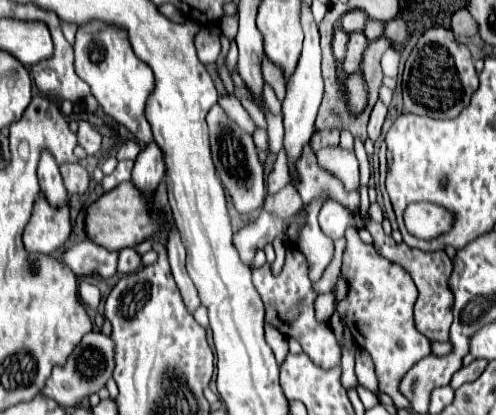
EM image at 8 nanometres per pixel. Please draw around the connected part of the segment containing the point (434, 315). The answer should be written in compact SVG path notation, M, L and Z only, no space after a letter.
M372 219L366 221L366 227L368 227L370 235L374 237L376 253L380 257L388 259L390 263L398 263L400 267L404 267L418 287L418 301L414 305L416 329L432 341L448 341L448 331L452 325L452 303L454 303L454 295L452 295L452 289L448 285L448 279L452 275L452 259L444 251L424 253L420 249L410 249L404 243L398 245L390 235L386 235L382 231L382 225L374 223Z

